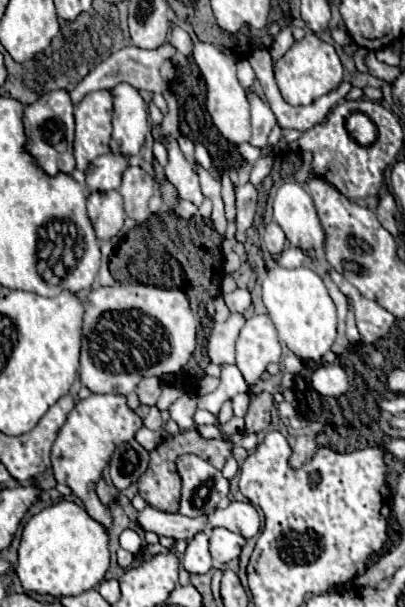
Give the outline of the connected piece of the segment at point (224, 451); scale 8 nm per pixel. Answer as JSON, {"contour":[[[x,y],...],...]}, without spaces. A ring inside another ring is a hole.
{"contour":[[[192,428],[186,432],[180,432],[172,436],[170,440],[164,440],[156,450],[150,452],[150,464],[148,470],[138,478],[138,494],[154,508],[162,512],[178,512],[178,496],[180,496],[180,476],[176,470],[176,458],[182,454],[208,454],[202,458],[208,458],[208,462],[222,470],[226,464],[226,458],[232,454],[232,442],[220,442],[220,440],[204,440],[200,434]]]}

